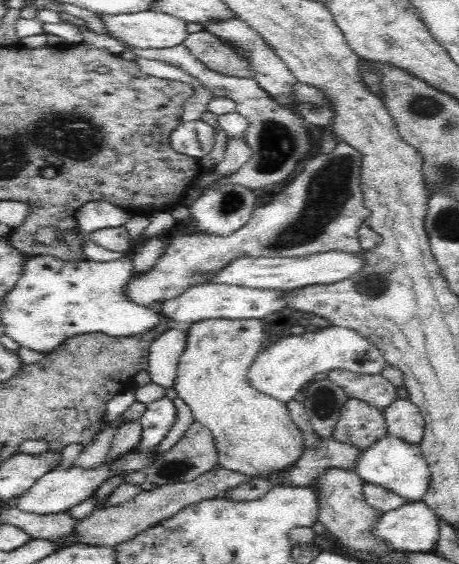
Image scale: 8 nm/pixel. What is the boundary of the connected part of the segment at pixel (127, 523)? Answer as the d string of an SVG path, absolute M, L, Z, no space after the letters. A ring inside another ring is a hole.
M221 466L200 474L189 482L174 482L155 486L148 491L141 491L135 498L128 500L123 505L100 507L88 518L77 523L75 532L78 535L78 542L91 544L92 546L117 547L121 542L137 538L143 530L149 530L157 523L171 518L178 510L184 509L187 505L204 501L205 499L219 498L225 496L229 490L237 488L239 484L247 482L251 476L241 472L227 470Z

